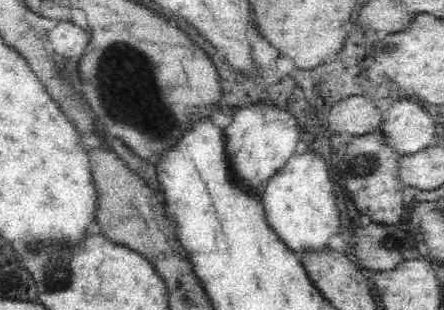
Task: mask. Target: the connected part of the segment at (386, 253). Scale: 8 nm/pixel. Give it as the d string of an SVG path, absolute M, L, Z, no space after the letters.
M371 222L365 228L355 229L355 255L358 264L368 274L379 270L393 270L403 260L399 250L389 250L381 246L382 225Z

